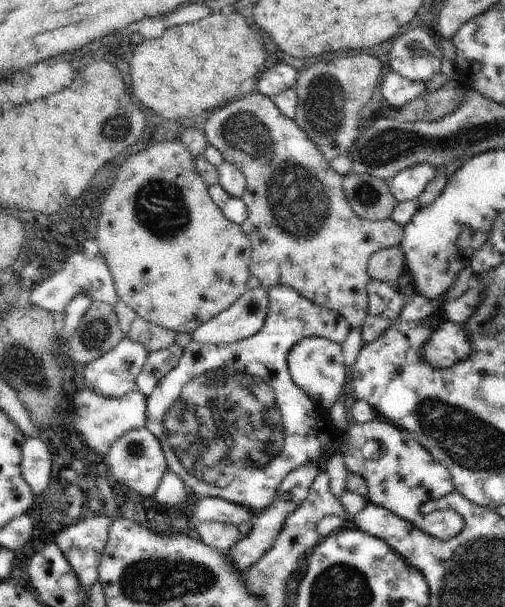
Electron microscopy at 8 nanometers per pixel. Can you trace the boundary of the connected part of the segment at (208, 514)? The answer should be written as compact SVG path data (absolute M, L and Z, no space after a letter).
M206 497L206 499L198 499L198 503L194 505L194 511L190 517L190 529L194 529L196 525L204 521L226 523L226 525L238 527L250 517L252 517L252 511L248 511L242 505L234 505L224 499L216 499L216 497Z

